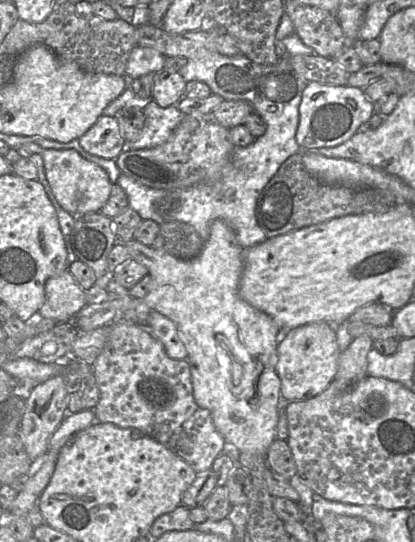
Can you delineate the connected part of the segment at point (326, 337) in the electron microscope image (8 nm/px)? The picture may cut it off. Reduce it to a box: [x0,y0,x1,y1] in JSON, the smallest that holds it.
[275,322,340,402]

